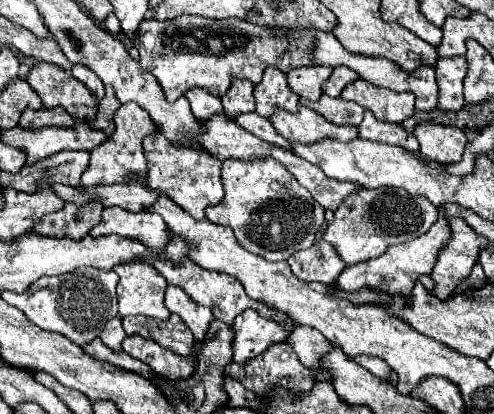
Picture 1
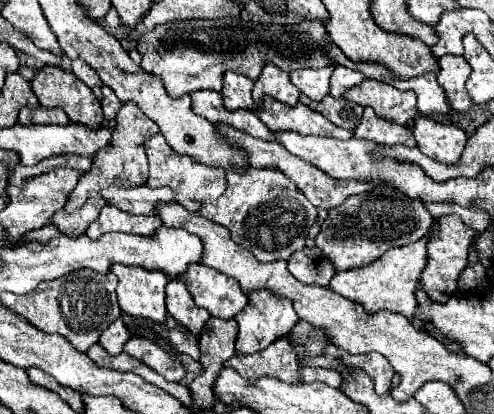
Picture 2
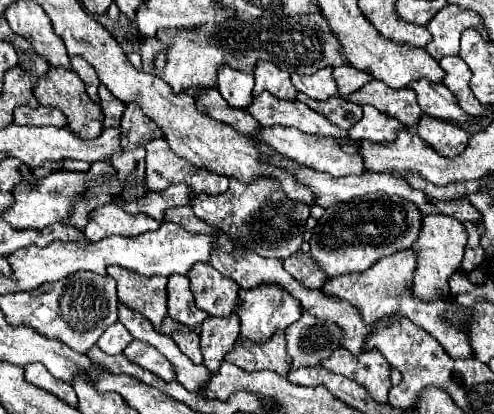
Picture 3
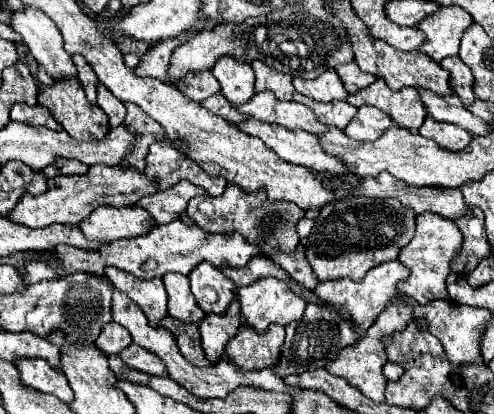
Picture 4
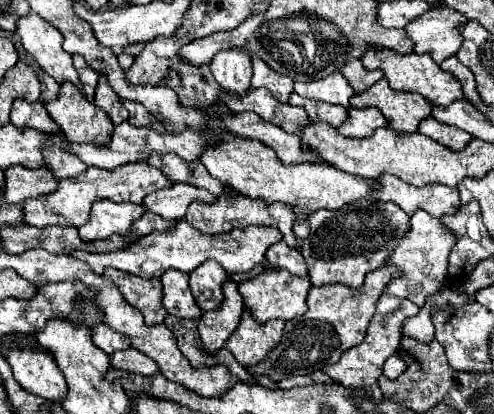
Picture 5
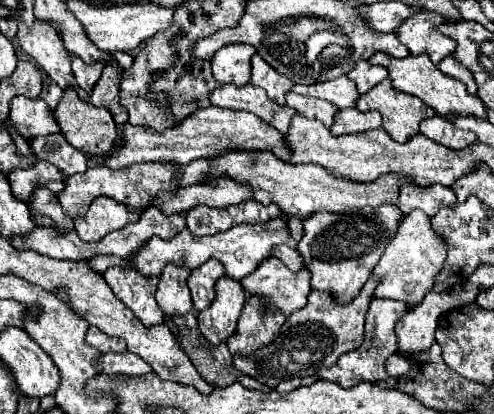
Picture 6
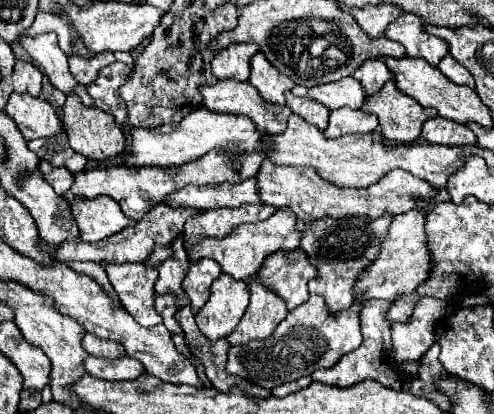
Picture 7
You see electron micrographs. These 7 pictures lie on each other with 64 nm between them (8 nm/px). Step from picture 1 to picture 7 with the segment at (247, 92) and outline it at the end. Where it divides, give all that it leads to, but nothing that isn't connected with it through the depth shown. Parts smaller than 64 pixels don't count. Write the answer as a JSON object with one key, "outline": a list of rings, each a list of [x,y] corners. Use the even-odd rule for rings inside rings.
{"outline":[[[228,44],[212,60],[214,76],[218,80],[246,82],[250,78],[250,58],[256,52],[256,44]]]}

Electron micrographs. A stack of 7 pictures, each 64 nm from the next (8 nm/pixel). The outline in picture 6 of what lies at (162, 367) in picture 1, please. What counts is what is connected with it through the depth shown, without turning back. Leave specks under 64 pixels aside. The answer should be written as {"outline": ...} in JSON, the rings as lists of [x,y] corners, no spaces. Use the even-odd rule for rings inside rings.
{"outline":[[[108,352],[100,356],[100,366],[104,374],[126,374],[126,376],[142,376],[152,372],[152,368],[148,366],[148,362],[144,362],[140,356],[136,356],[134,352]]]}

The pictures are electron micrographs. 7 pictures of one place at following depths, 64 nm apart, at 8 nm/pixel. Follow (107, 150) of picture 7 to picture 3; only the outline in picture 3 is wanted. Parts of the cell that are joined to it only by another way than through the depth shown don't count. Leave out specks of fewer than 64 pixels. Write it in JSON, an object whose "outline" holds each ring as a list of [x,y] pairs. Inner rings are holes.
{"outline":[[[50,68],[44,76],[38,78],[38,82],[34,84],[34,96],[36,100],[42,104],[42,106],[54,106],[58,110],[62,110],[68,118],[68,128],[72,128],[74,132],[80,132],[80,136],[88,136],[88,140],[92,140],[94,136],[98,136],[102,132],[102,120],[104,120],[104,114],[102,114],[102,108],[100,104],[92,102],[90,96],[86,94],[86,86],[84,82],[72,72],[72,70],[66,70],[66,68]]]}

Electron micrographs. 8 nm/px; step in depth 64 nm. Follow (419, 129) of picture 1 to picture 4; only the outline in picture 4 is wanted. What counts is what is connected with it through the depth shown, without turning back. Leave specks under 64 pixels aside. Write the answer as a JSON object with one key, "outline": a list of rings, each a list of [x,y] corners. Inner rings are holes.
{"outline":[[[426,116],[426,120],[420,126],[418,134],[422,134],[428,140],[434,140],[440,148],[450,150],[450,152],[464,150],[470,144],[470,140],[472,140],[472,136],[464,128],[458,128],[454,124],[438,122],[432,116]]]}

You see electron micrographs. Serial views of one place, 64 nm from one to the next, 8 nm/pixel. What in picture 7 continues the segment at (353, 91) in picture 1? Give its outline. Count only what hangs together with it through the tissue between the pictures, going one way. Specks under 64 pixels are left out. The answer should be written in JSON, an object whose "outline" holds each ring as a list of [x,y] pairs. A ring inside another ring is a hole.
{"outline":[[[388,80],[382,90],[368,96],[362,104],[364,112],[376,114],[380,130],[388,140],[410,144],[420,136],[420,128],[428,118],[438,116],[434,108],[420,106],[408,94],[396,90],[396,84]]]}

